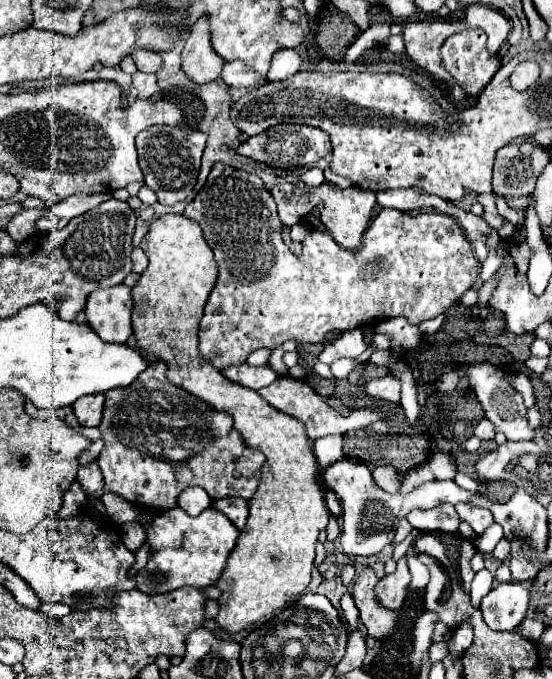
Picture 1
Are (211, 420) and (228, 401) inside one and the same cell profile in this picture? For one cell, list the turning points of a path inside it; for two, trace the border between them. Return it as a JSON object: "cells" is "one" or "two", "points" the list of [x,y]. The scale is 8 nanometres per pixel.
{"cells":"two","points":[[186,390],[190,394],[203,399],[210,406],[213,406],[214,410],[229,413],[233,417],[235,429],[239,430],[245,443]]}

